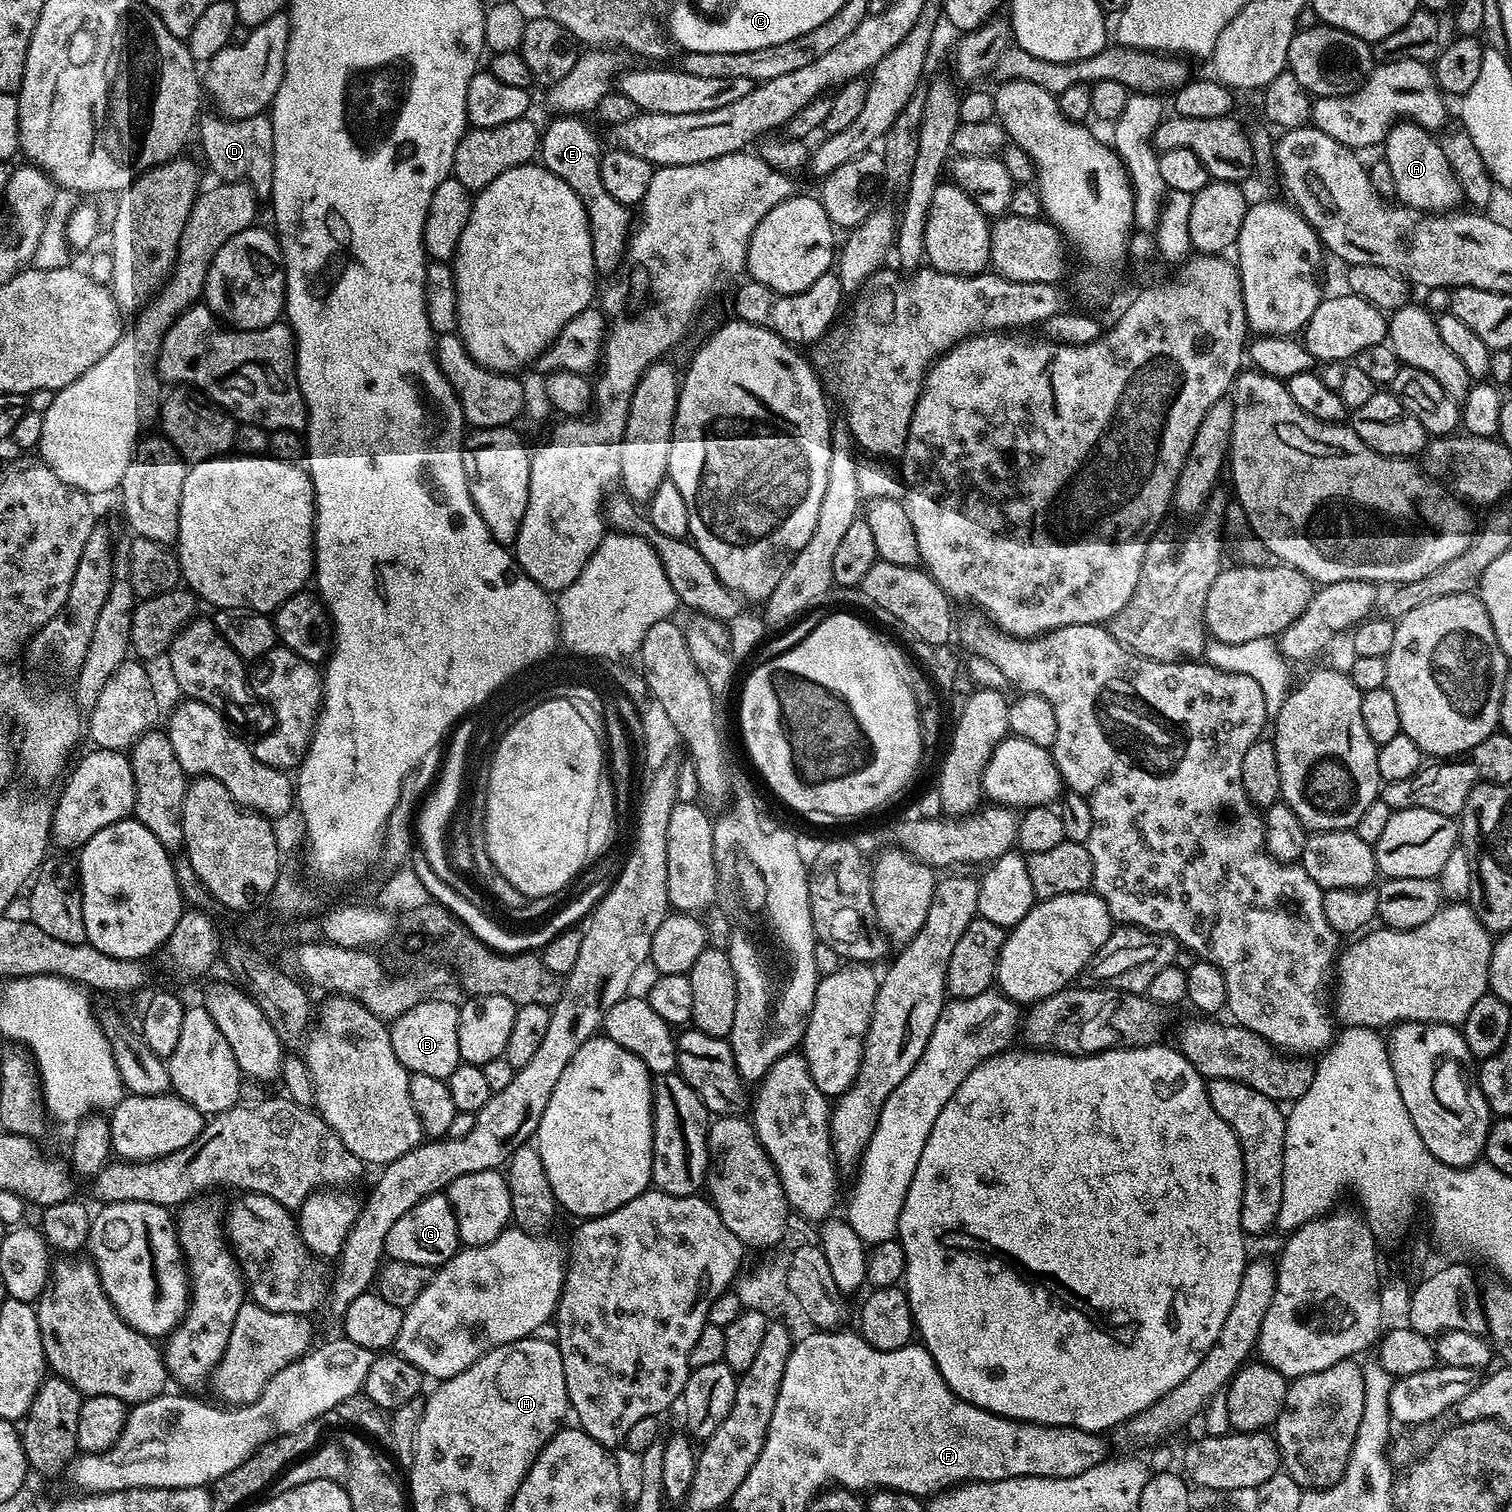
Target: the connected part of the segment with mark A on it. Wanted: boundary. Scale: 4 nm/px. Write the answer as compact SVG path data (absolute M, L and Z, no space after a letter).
M1397 122L1384 138L1382 159L1390 166L1396 187L1394 196L1400 199L1397 201L1401 205L1420 214L1444 214L1455 209L1456 203L1461 203L1462 193L1456 179L1452 177L1446 154L1442 154L1439 143L1428 136L1431 135L1427 128L1411 122Z

